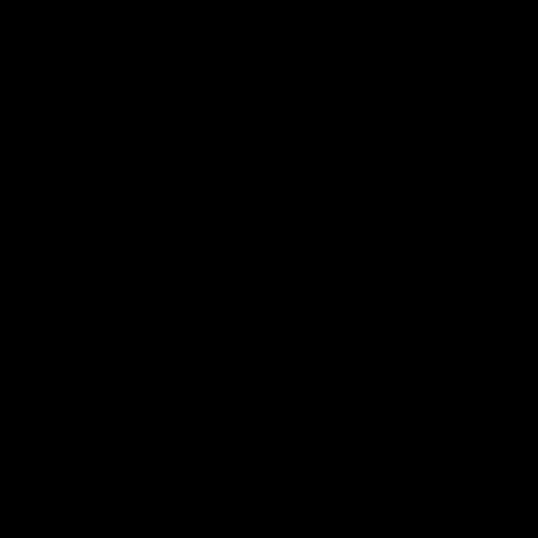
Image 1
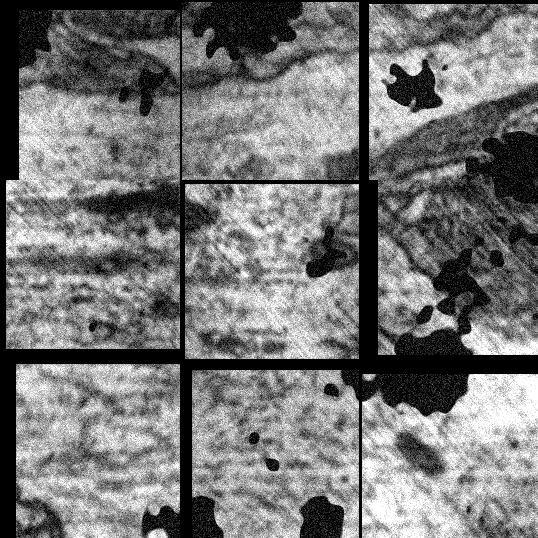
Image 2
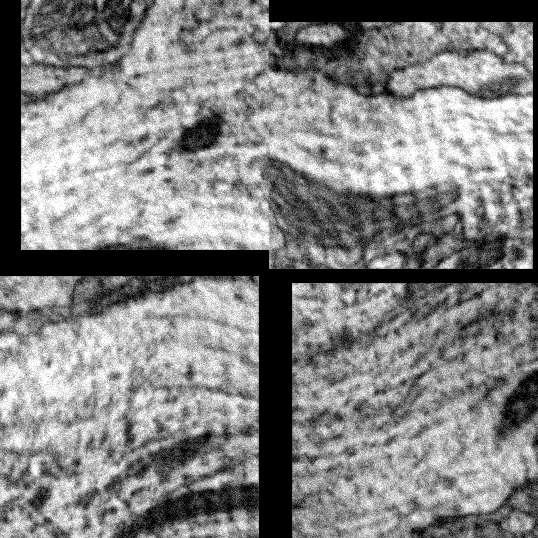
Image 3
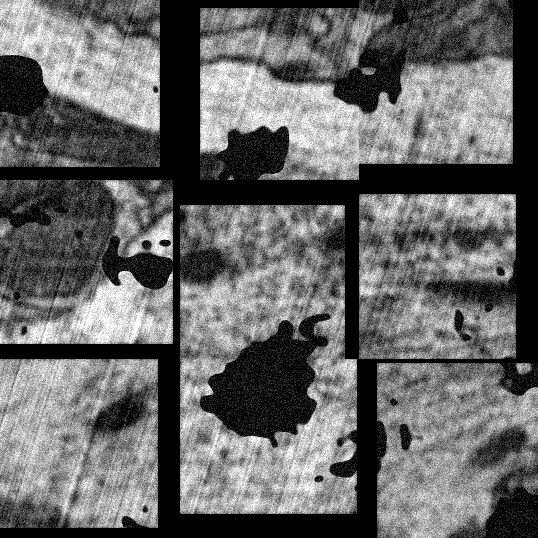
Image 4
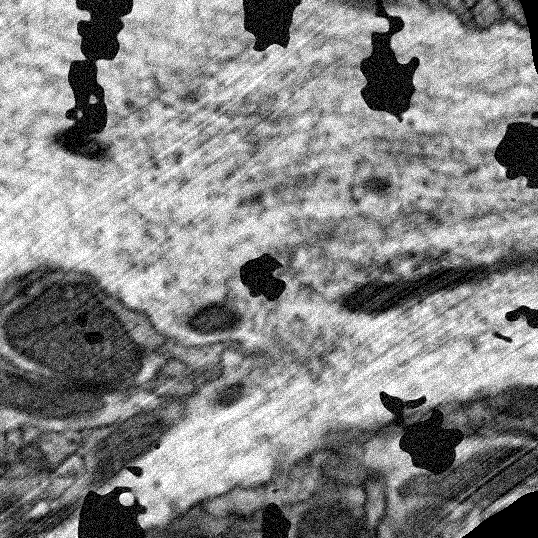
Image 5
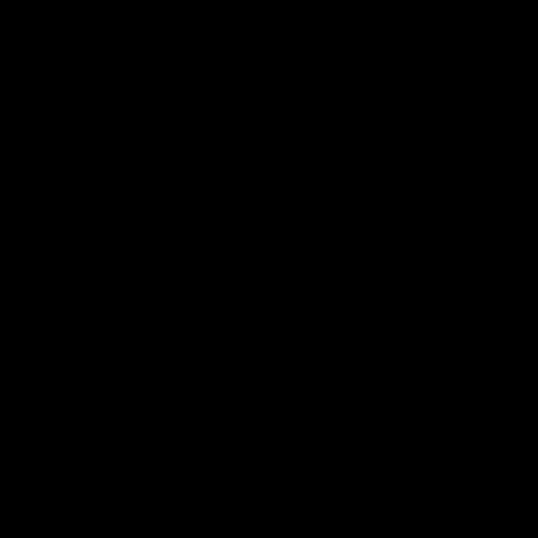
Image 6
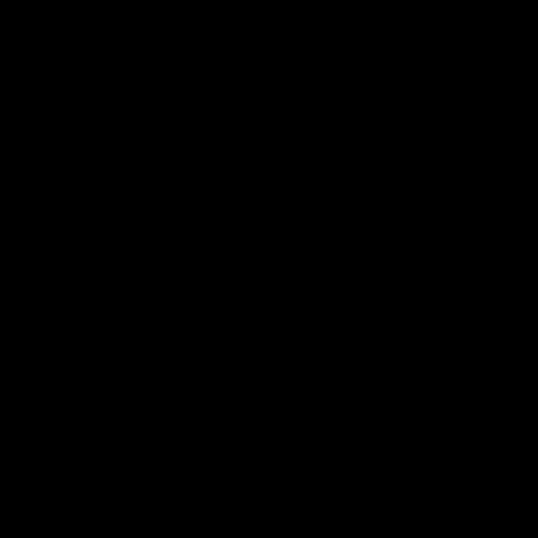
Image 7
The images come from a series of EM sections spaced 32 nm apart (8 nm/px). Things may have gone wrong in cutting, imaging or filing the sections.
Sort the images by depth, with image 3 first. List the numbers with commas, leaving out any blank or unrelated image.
3, 4, 2, 5

